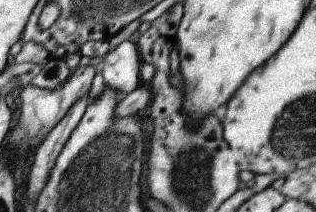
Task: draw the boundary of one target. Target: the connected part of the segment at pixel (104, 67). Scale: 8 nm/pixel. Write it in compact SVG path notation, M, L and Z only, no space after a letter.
M128 39L102 57L99 70L105 85L118 91L118 97L123 97L141 84L140 65L136 44Z

